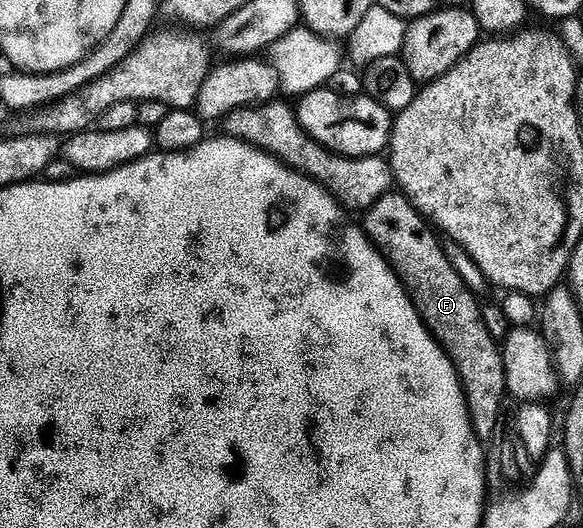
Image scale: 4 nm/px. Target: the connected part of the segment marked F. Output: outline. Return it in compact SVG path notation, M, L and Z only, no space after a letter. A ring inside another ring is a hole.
M386 192L374 206L364 211L363 229L369 241L384 253L394 274L401 279L405 291L417 305L422 320L453 363L457 377L461 379L461 388L465 391L473 430L478 436L492 435L498 420L503 417L501 405L507 399L502 347L488 330L487 318L481 315L476 296L469 291L468 284L461 279L452 260L437 243L438 235L431 229L430 223L404 193L393 193Z

